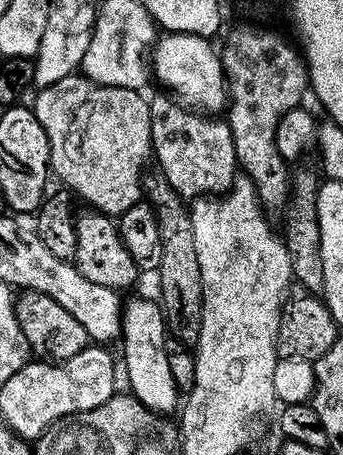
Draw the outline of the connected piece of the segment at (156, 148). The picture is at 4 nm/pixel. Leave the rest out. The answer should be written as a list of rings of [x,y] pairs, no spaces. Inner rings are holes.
[[[158,91],[150,103],[150,147],[157,168],[167,177],[168,183],[182,198],[197,199],[221,195],[234,188],[240,173],[232,131],[222,119],[211,119],[193,109],[178,104],[169,92]],[[222,120],[222,121],[218,121]]]

